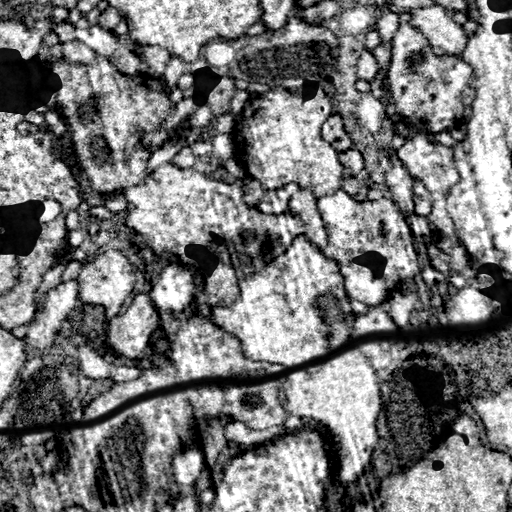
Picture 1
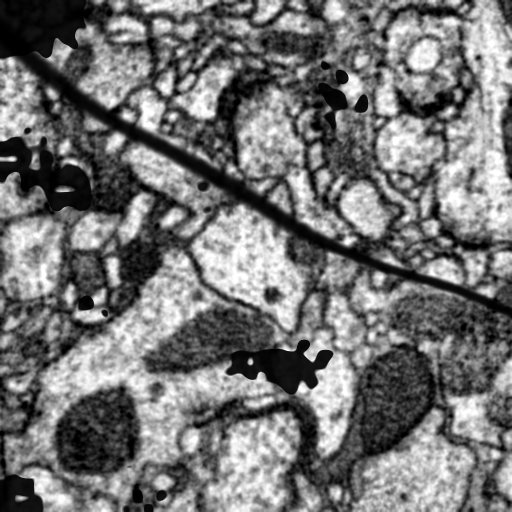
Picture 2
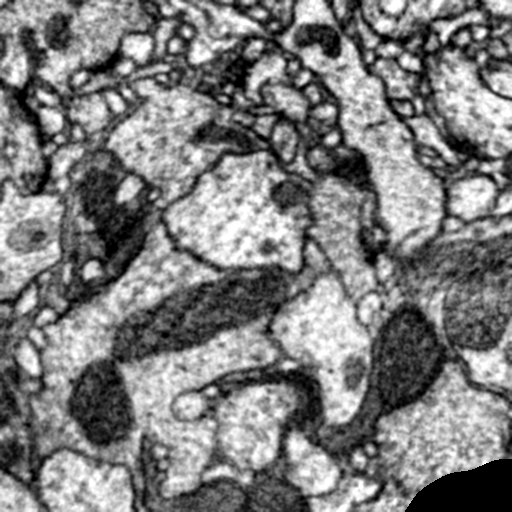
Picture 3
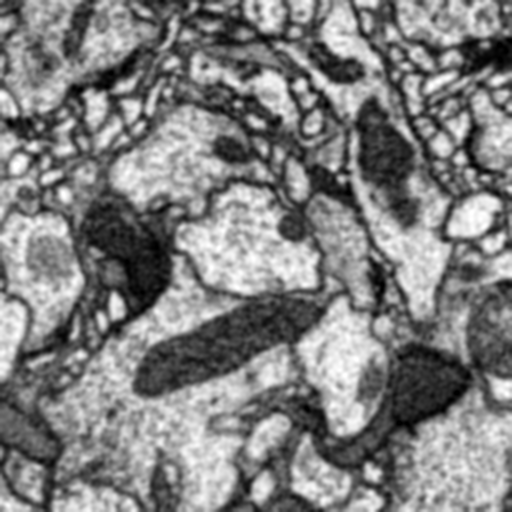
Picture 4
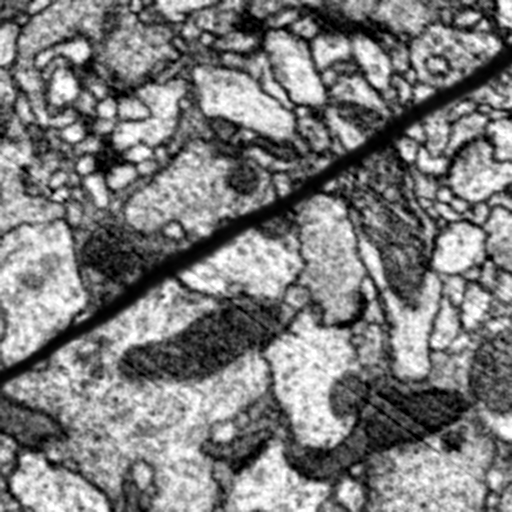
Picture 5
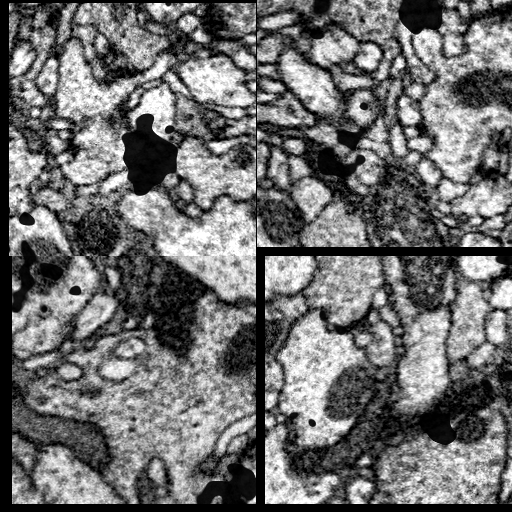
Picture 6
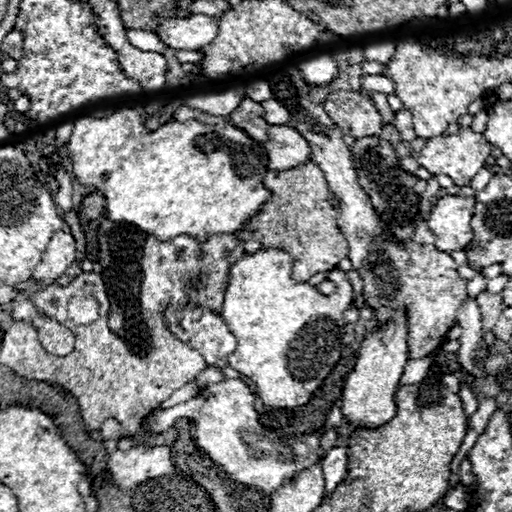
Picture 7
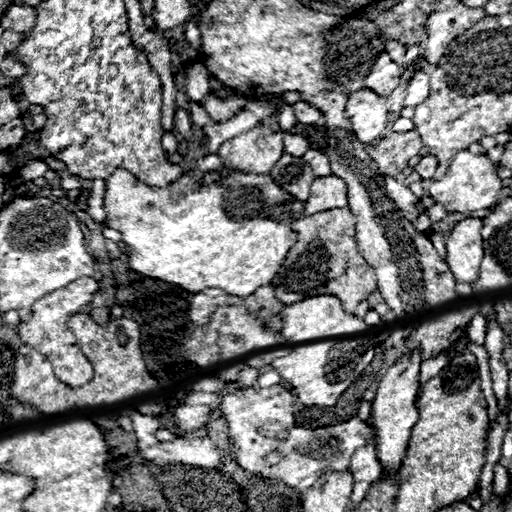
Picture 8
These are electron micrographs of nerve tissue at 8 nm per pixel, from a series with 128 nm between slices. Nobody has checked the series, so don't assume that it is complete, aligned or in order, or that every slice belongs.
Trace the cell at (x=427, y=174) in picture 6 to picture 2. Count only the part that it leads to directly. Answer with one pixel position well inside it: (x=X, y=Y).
(x=402, y=181)

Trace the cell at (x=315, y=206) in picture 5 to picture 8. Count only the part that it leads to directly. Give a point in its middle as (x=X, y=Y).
(x=327, y=257)

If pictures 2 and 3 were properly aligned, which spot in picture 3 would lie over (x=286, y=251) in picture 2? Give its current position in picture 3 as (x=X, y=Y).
(x=280, y=204)

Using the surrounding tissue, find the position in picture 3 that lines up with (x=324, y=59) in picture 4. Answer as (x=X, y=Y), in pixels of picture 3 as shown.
(x=306, y=48)

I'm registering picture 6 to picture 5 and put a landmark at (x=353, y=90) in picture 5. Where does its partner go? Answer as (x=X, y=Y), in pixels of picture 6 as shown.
(x=343, y=70)

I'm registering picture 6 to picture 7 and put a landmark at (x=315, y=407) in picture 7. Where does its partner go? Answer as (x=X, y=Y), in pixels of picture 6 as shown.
(x=347, y=442)

